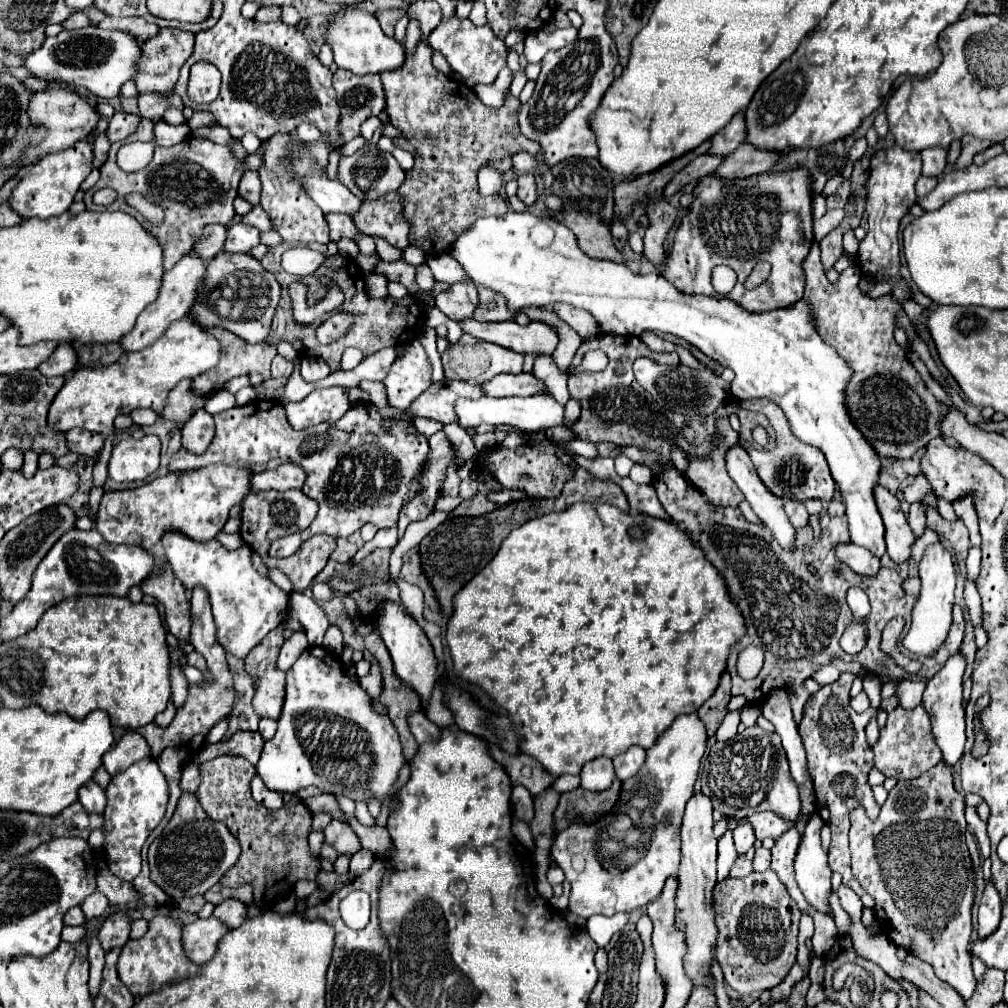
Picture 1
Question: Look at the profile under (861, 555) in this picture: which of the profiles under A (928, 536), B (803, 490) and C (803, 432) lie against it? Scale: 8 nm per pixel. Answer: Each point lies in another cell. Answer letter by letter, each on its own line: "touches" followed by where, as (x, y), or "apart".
A: apart
B: apart
C: touches (865, 548)

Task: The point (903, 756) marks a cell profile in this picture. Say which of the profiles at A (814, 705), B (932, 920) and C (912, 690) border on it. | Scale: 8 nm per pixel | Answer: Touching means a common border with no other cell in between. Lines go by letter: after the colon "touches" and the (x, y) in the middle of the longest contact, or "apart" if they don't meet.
A: touches (873, 755)
B: touches (920, 774)
C: touches (909, 709)

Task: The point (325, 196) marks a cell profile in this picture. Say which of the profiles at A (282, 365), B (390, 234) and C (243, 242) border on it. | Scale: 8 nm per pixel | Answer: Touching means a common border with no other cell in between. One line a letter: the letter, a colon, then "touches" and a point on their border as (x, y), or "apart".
A: apart
B: touches (357, 209)
C: apart

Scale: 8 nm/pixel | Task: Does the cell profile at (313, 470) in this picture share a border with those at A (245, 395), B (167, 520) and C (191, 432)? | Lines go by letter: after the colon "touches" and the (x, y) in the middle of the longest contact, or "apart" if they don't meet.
A: touches (247, 403)
B: touches (213, 464)
C: touches (207, 445)

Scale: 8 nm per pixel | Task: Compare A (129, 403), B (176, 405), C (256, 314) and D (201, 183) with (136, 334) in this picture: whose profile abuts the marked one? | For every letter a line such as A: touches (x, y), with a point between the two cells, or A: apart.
A: touches (157, 337)
B: apart
C: touches (198, 288)
D: touches (177, 261)

